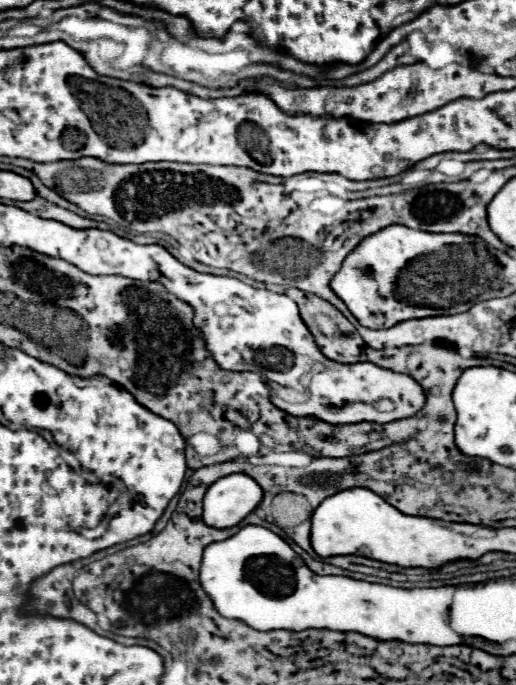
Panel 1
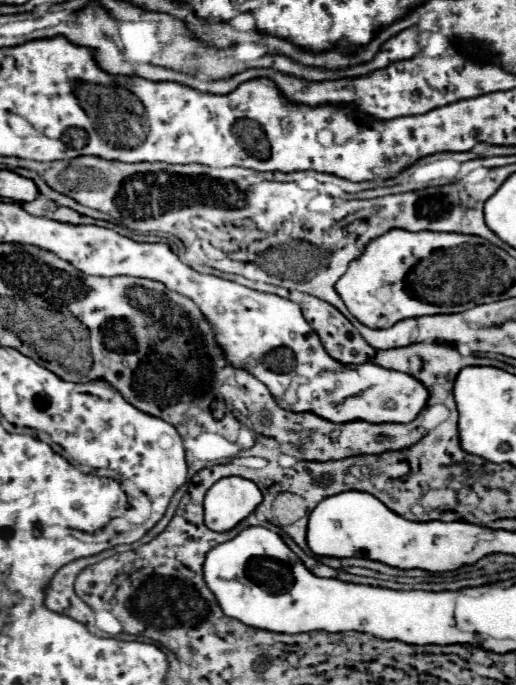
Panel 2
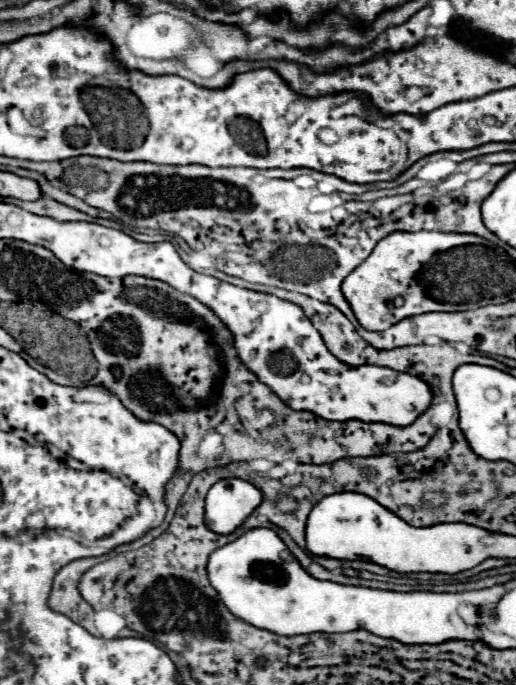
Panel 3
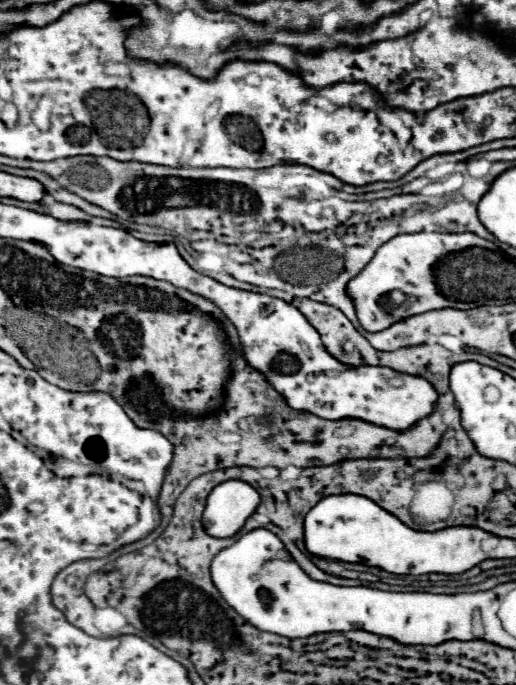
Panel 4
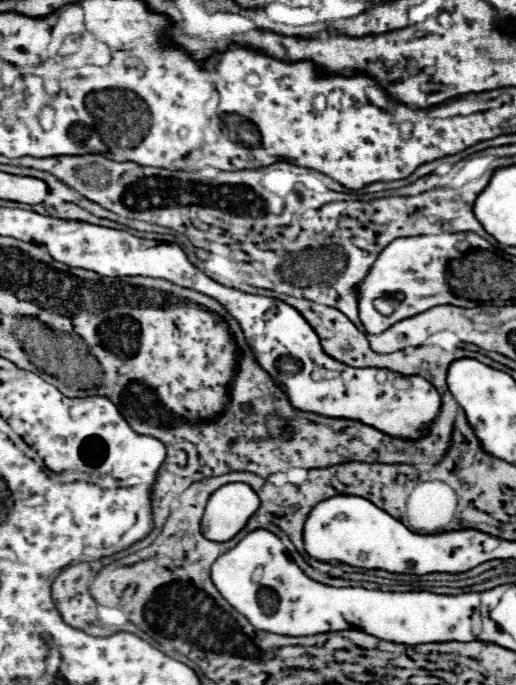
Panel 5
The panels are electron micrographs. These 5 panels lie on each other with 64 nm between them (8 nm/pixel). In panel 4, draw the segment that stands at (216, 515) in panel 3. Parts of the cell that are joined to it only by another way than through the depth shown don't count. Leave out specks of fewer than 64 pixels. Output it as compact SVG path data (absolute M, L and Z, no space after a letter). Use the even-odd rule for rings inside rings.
M242 480L222 482L206 500L202 514L204 530L214 538L230 538L244 526L258 504L260 494L250 484Z

